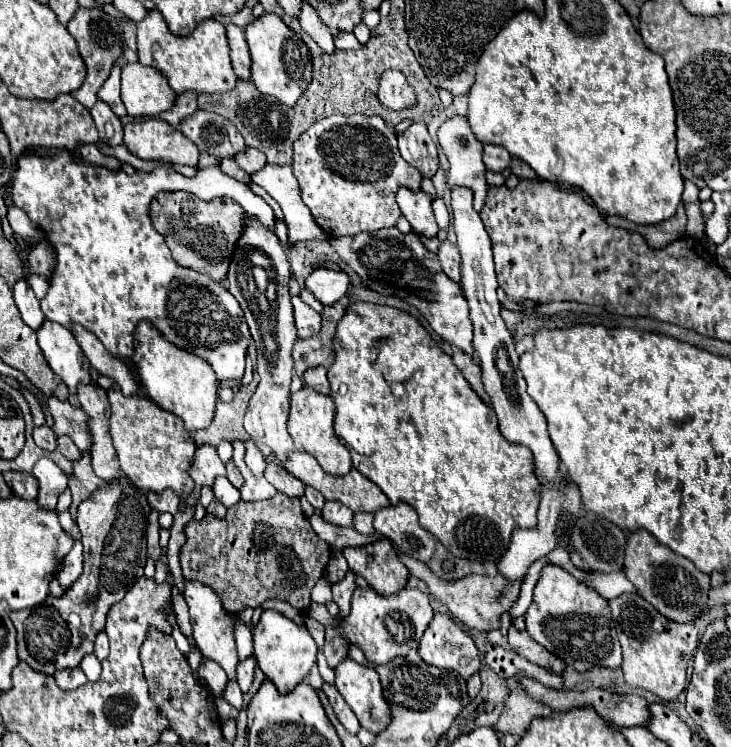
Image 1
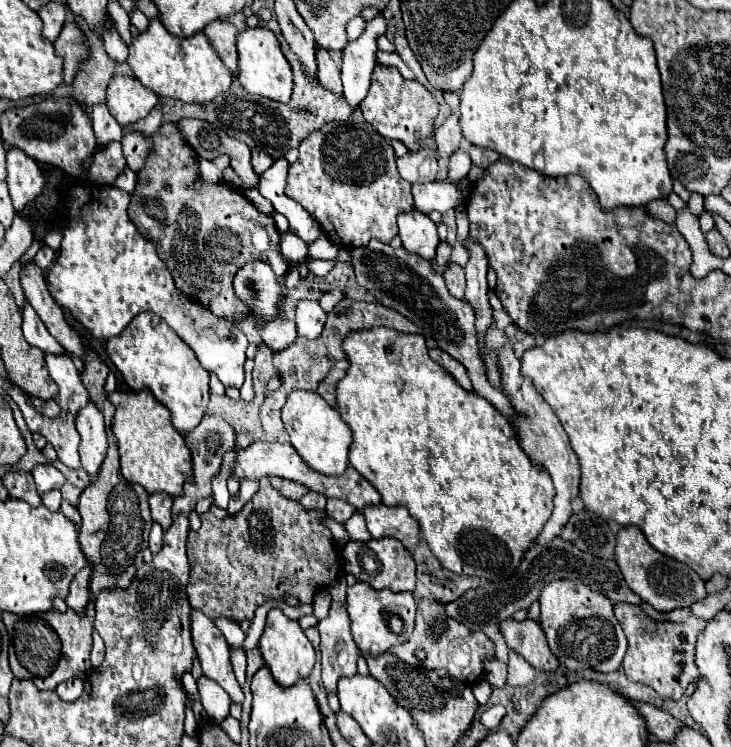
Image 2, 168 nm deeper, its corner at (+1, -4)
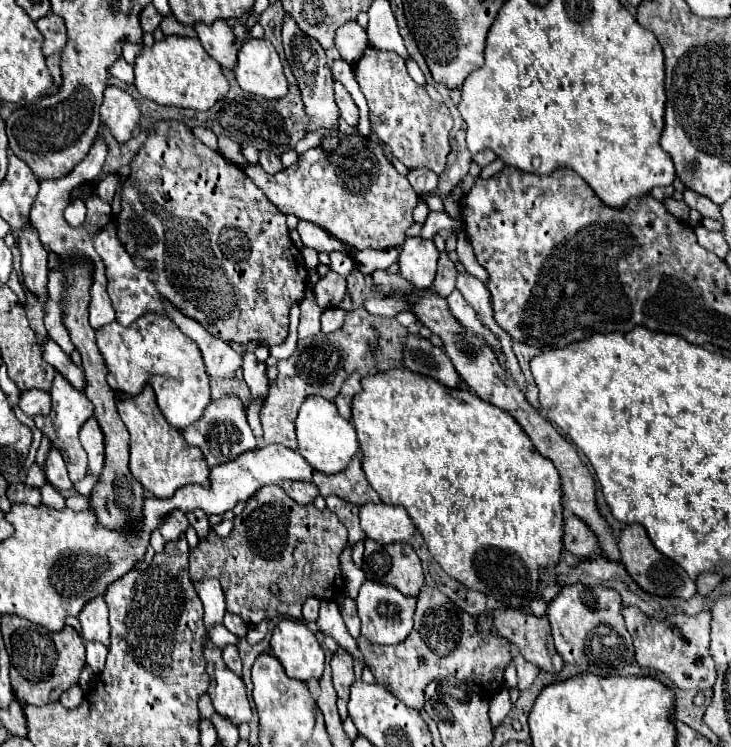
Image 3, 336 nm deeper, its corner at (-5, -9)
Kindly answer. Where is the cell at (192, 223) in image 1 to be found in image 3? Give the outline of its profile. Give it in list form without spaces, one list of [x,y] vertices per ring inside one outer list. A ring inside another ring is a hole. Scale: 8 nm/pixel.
[[[179,120],[155,122],[149,128],[145,144],[139,148],[139,152],[129,162],[129,168],[131,168],[131,172],[121,188],[121,212],[113,218],[113,222],[115,222],[115,228],[119,230],[119,240],[123,240],[123,244],[125,244],[125,250],[131,254],[133,262],[139,268],[145,268],[149,272],[149,278],[155,284],[155,288],[159,290],[159,294],[163,294],[163,298],[169,300],[185,316],[197,320],[215,338],[221,338],[225,342],[237,342],[237,344],[249,344],[249,342],[261,342],[265,346],[283,344],[283,340],[287,336],[287,328],[289,328],[289,310],[293,304],[299,304],[303,300],[305,288],[307,288],[307,270],[305,270],[299,248],[289,238],[285,216],[279,214],[279,210],[275,210],[275,206],[267,200],[267,196],[251,182],[251,178],[247,178],[247,174],[243,174],[243,170],[237,164],[233,164],[219,152],[203,146],[203,142],[199,142],[191,134],[191,128]]]

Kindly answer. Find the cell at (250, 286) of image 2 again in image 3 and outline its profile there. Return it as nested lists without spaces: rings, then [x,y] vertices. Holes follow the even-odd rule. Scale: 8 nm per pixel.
[[[303,299],[301,302],[298,338],[307,338],[307,336],[314,336],[314,331],[316,334],[321,331],[320,317],[323,309],[318,306],[315,299]]]

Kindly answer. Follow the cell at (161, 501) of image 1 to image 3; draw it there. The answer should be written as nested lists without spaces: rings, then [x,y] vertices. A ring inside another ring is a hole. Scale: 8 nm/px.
[[[175,510],[173,514],[169,514],[169,516],[167,516],[167,522],[163,522],[163,524],[161,524],[159,532],[161,532],[161,536],[169,542],[169,540],[177,540],[177,538],[187,530],[187,526],[189,526],[187,516],[185,516],[183,512]]]

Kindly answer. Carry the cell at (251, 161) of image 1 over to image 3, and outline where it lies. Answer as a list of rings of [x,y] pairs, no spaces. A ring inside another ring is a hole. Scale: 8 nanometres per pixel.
[[[269,150],[259,152],[259,164],[261,164],[261,166],[263,166],[263,170],[265,170],[265,172],[269,172],[269,174],[277,174],[279,170],[283,170],[281,158],[279,158],[279,156],[275,156],[275,154],[271,154]]]

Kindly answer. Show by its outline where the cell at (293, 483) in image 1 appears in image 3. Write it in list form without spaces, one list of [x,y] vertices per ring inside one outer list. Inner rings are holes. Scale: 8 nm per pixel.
[[[283,480],[281,488],[297,502],[297,504],[309,504],[315,500],[315,496],[319,494],[317,486],[311,482],[303,482],[303,480]]]

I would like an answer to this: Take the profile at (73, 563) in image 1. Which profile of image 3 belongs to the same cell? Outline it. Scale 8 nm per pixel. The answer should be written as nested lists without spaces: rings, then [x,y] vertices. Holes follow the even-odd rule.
[[[97,596],[81,610],[79,622],[83,626],[85,640],[95,640],[109,648],[109,620],[107,620],[107,604],[103,596]]]

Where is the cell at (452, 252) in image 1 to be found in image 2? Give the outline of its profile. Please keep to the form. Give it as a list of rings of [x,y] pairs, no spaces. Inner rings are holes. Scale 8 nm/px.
[[[449,263],[447,269],[443,269],[443,277],[445,277],[449,293],[453,293],[453,297],[463,299],[463,291],[465,291],[465,271],[463,271],[463,267],[457,265],[457,263]]]

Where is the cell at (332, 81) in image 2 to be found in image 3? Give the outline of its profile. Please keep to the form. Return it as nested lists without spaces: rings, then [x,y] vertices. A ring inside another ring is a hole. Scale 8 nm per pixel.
[[[335,82],[335,102],[337,102],[337,106],[339,106],[341,118],[343,118],[351,128],[357,128],[359,110],[357,110],[353,98],[349,96],[349,92],[345,90],[345,86],[343,86],[341,82]]]

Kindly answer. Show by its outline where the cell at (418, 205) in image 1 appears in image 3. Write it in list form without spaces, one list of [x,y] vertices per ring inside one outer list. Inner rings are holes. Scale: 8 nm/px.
[[[419,236],[407,238],[401,244],[399,274],[417,290],[429,290],[435,280],[439,252],[431,240]]]

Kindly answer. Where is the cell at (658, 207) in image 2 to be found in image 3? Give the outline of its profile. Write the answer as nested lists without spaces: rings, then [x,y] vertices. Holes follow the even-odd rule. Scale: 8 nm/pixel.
[[[667,198],[667,200],[665,200],[665,206],[667,206],[667,210],[669,210],[675,218],[679,218],[679,220],[683,220],[683,222],[689,218],[689,206],[687,206],[683,200]]]

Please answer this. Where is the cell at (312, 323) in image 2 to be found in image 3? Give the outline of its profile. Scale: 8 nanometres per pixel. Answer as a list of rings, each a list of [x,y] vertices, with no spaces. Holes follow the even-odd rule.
[[[329,308],[329,310],[323,312],[321,322],[323,322],[321,330],[323,330],[325,334],[335,332],[335,330],[339,330],[339,328],[343,326],[343,322],[345,322],[345,310],[341,310],[341,308]]]

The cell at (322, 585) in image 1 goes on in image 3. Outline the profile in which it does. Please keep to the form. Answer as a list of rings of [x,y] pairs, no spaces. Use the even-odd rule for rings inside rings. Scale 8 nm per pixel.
[[[221,624],[221,626],[213,626],[213,628],[209,630],[209,638],[211,638],[211,642],[213,642],[215,646],[219,646],[219,648],[225,648],[227,644],[237,644],[237,642],[239,642],[239,638],[237,638],[235,634],[231,634],[223,624]]]

